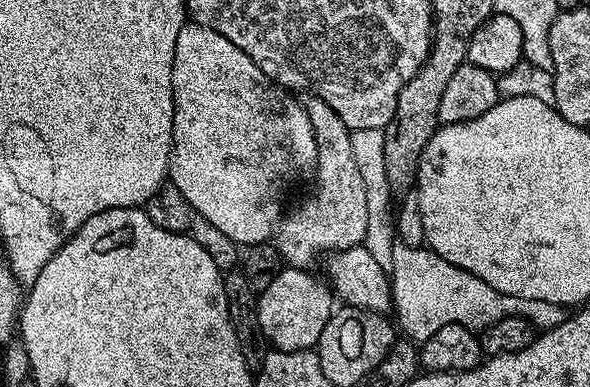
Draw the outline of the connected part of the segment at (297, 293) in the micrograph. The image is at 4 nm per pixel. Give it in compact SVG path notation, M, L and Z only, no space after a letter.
M286 266L279 273L279 277L275 277L271 285L267 285L267 289L259 292L259 329L263 329L265 342L270 348L278 351L307 351L316 348L323 333L323 325L327 325L334 313L335 295L311 272L309 269Z

